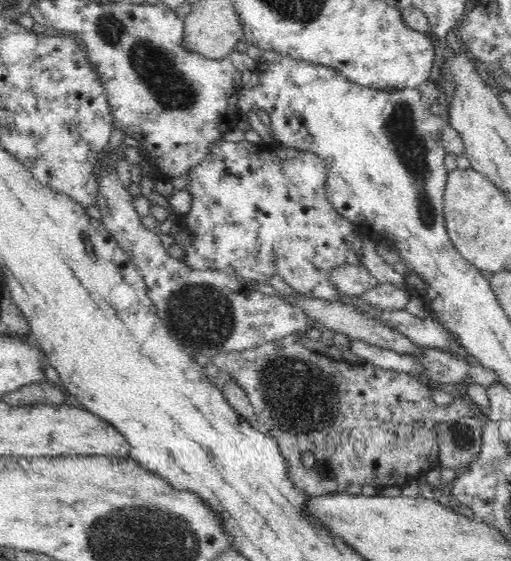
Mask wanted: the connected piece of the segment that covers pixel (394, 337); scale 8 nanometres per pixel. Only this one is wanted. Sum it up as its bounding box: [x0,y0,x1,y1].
[289,294,422,359]

